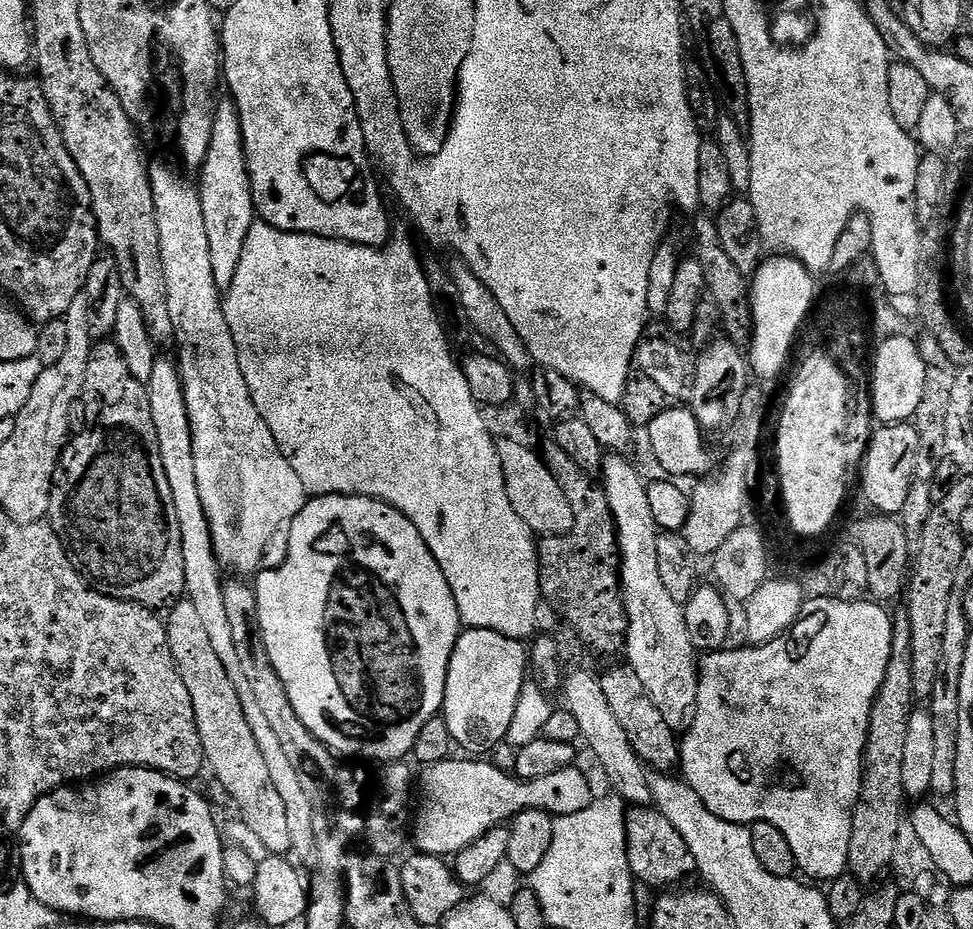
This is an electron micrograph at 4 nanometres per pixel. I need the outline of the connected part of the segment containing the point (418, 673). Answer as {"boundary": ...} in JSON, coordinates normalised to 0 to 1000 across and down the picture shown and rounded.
{"boundary":[[[327,534],[318,537],[296,565],[295,577],[296,600],[289,605],[285,616],[268,615],[262,621],[261,632],[265,644],[265,665],[269,670],[269,687],[273,691],[277,713],[282,713],[282,721],[286,721],[286,730],[290,730],[290,738],[294,738],[302,769],[306,769],[310,781],[314,781],[314,786],[319,786],[319,790],[323,790],[323,794],[327,794],[327,799],[334,801],[346,815],[375,814],[378,820],[411,820],[422,815],[434,781],[438,781],[438,777],[442,777],[442,773],[449,771],[457,761],[456,744],[462,708],[475,679],[471,652],[467,648],[462,626],[458,626],[458,618],[454,618],[454,609],[450,609],[450,601],[442,596],[442,588],[434,583],[430,566],[425,566],[417,553],[385,534]]]}

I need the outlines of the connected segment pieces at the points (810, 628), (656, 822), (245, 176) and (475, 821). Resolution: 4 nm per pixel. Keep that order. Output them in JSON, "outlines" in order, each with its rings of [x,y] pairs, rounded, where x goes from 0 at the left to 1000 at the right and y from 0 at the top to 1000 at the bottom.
{"outlines":[[[[843,639],[840,646],[827,645],[826,654],[822,658],[822,666],[814,673],[809,684],[795,687],[786,693],[764,695],[765,698],[745,696],[743,700],[732,700],[720,705],[717,710],[717,745],[713,770],[699,797],[697,827],[698,830],[703,830],[701,839],[704,844],[711,847],[713,855],[717,855],[717,859],[726,863],[729,872],[738,876],[738,881],[746,881],[748,885],[766,889],[779,885],[791,885],[800,889],[800,893],[808,898],[808,906],[812,906],[812,915],[816,915],[819,935],[823,940],[827,939],[831,943],[829,946],[835,949],[843,949],[839,947],[854,949],[869,939],[876,886],[886,846],[884,832],[888,829],[888,804],[892,793],[896,757],[906,738],[906,730],[911,730],[911,717],[915,713],[918,664],[913,663],[912,657],[909,656],[912,653],[908,649],[892,649],[891,645],[860,646]]],[[[650,868],[644,871],[641,888],[643,889],[643,911],[645,912],[645,927],[651,944],[659,953],[667,952],[674,958],[687,958],[698,947],[715,939],[713,919],[707,917],[701,898],[673,868]]],[[[230,105],[222,113],[220,144],[210,175],[205,178],[203,206],[208,217],[208,239],[212,239],[212,256],[216,260],[216,282],[220,285],[220,304],[232,312],[240,304],[240,295],[249,292],[253,270],[253,252],[264,236],[259,216],[257,187],[253,179],[249,136],[243,112]]],[[[461,816],[449,822],[439,823],[435,828],[436,836],[430,840],[430,864],[425,870],[425,904],[433,918],[438,921],[464,922],[474,917],[483,906],[495,902],[499,893],[513,891],[519,885],[525,884],[536,872],[545,870],[564,874],[568,881],[594,876],[594,872],[602,872],[610,860],[608,844],[596,825],[579,827],[569,833],[560,833],[557,837],[536,840],[529,833],[517,831],[506,822],[496,822],[493,818],[469,818]]]]}

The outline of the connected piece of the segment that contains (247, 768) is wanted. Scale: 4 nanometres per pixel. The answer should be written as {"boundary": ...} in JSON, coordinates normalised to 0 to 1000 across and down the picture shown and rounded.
{"boundary":[[[189,644],[178,649],[175,658],[177,660],[171,663],[175,704],[179,704],[183,726],[187,726],[187,734],[191,743],[195,743],[195,756],[199,756],[199,773],[208,794],[213,830],[218,830],[221,840],[232,846],[232,853],[239,859],[242,873],[247,873],[246,886],[261,893],[276,919],[295,922],[299,918],[300,907],[294,886],[294,871],[277,837],[273,819],[261,800],[261,790],[253,777],[253,769],[249,769],[245,747],[236,735],[232,720],[228,718],[228,712],[224,709],[201,653]]]}

